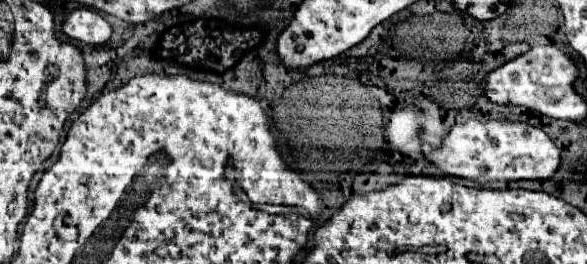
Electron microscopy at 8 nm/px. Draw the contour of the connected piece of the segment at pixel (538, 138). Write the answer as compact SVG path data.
M471 118L463 124L455 124L441 146L421 144L421 152L427 162L437 166L447 176L459 176L473 182L513 182L513 180L549 180L559 164L561 152L555 142L527 122L513 120L477 120Z

